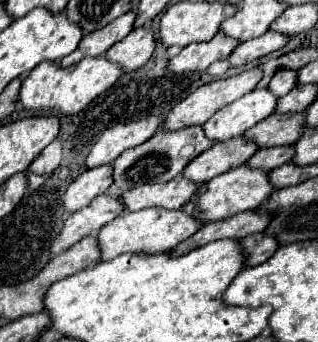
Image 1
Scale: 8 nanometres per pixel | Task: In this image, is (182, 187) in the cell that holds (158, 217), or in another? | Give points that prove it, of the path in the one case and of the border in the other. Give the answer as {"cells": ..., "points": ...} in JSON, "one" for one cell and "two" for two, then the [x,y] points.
{"cells":"two","points":[[126,211],[141,211],[145,208],[152,207],[163,207],[167,210],[182,209]]}

